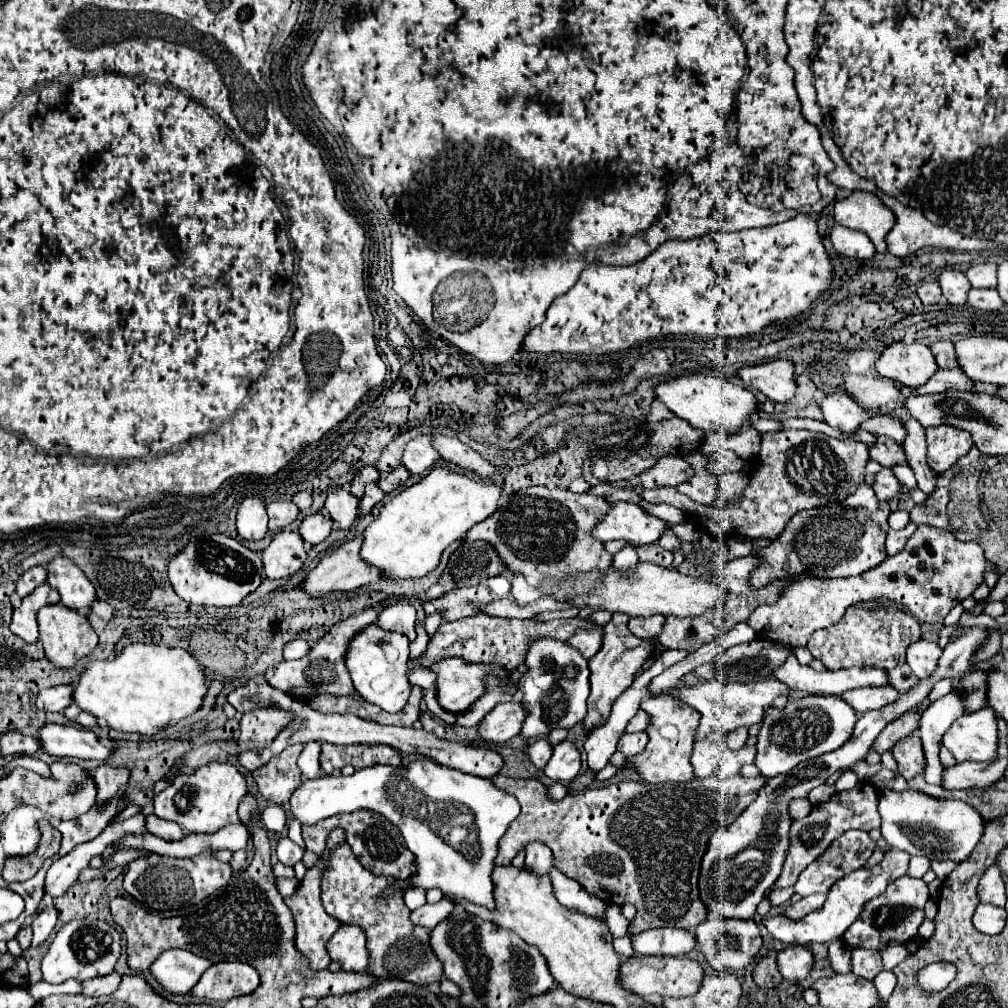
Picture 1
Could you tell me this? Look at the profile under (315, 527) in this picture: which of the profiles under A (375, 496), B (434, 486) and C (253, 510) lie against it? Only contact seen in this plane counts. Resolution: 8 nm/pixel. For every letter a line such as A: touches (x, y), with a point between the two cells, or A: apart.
A: apart
B: apart
C: apart

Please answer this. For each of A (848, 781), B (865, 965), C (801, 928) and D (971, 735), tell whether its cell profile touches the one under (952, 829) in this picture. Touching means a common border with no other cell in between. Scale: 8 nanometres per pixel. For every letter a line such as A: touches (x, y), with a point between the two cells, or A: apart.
A: apart
B: apart
C: touches (900, 850)
D: apart

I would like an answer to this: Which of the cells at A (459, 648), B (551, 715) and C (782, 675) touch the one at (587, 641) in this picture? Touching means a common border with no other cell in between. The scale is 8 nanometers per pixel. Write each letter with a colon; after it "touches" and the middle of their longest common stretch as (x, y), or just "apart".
A: touches (582, 629)
B: touches (578, 650)
C: apart

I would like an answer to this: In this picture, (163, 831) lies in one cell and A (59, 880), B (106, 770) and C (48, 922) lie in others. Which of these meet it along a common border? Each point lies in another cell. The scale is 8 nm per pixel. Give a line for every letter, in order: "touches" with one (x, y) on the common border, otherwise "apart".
A: touches (144, 822)
B: apart
C: apart

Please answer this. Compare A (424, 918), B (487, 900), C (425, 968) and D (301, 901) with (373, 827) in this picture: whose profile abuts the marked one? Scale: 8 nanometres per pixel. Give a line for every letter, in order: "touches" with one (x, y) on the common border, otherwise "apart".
A: apart
B: touches (390, 823)
C: touches (366, 867)
D: touches (330, 832)

